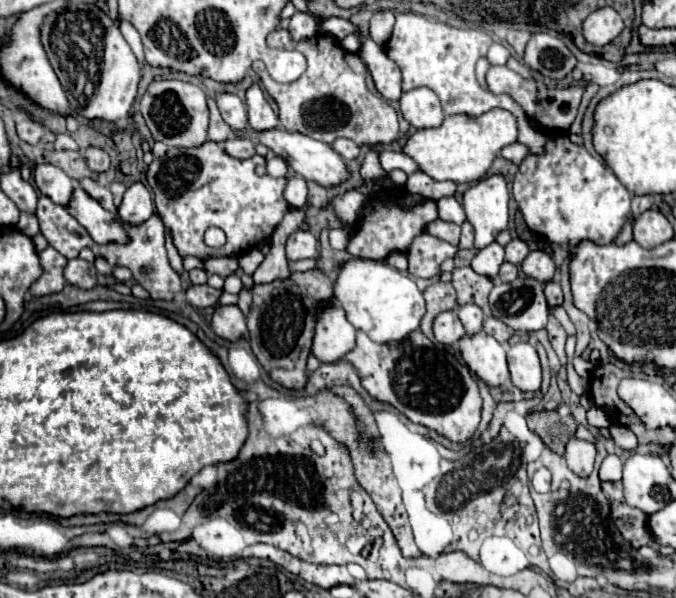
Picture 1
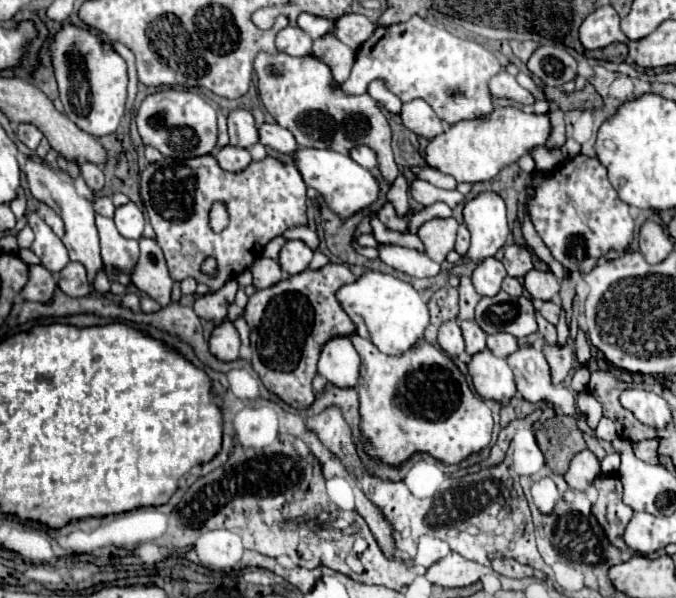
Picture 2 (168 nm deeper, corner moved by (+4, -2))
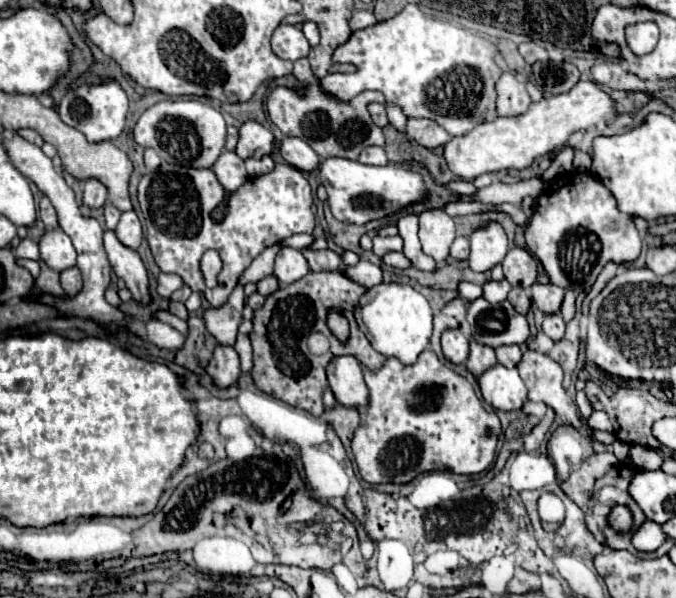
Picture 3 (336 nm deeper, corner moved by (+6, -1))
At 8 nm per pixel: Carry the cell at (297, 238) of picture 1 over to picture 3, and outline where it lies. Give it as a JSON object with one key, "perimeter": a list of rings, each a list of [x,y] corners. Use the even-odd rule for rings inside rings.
{"perimeter":[[[283,247],[275,259],[275,277],[279,279],[279,283],[285,283],[285,285],[295,283],[301,277],[305,277],[307,273],[309,273],[309,265],[307,265],[305,257],[301,255],[301,251]]]}

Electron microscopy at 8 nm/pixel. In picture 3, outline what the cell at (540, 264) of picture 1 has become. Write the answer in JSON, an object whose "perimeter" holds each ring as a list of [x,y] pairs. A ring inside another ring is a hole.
{"perimeter":[[[535,283],[531,287],[531,291],[533,291],[533,303],[539,307],[539,311],[543,311],[547,315],[559,313],[561,303],[563,303],[563,295],[565,295],[565,291],[561,287],[551,285],[551,283],[547,283],[547,285]]]}

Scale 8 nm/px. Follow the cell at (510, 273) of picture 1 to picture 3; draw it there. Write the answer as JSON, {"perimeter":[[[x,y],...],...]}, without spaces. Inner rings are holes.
{"perimeter":[[[517,287],[511,289],[507,301],[509,301],[509,303],[517,309],[517,313],[521,313],[521,315],[527,315],[527,311],[529,311],[529,307],[531,307],[531,301],[529,301],[527,293],[525,293],[523,289],[517,289]]]}

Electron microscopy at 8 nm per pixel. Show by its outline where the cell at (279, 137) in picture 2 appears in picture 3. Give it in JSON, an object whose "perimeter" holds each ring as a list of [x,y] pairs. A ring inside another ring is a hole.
{"perimeter":[[[285,137],[283,139],[281,155],[291,167],[295,167],[303,173],[313,173],[321,167],[321,157],[305,141],[301,141],[297,137]]]}

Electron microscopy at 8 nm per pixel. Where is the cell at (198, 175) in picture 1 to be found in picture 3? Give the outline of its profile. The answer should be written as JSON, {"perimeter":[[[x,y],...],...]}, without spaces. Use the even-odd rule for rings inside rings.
{"perimeter":[[[161,163],[157,171],[143,175],[139,183],[139,203],[157,267],[163,273],[181,275],[193,291],[205,295],[211,307],[223,307],[227,303],[241,273],[263,249],[281,243],[295,233],[313,233],[315,229],[311,185],[299,169],[293,169],[287,163],[275,165],[267,175],[247,179],[231,197],[225,197],[225,189],[221,189],[221,183],[211,169],[187,169]],[[221,201],[227,201],[227,213],[225,219],[215,221],[211,213]],[[207,249],[215,249],[223,261],[215,289],[205,287],[199,267],[201,255]]]}

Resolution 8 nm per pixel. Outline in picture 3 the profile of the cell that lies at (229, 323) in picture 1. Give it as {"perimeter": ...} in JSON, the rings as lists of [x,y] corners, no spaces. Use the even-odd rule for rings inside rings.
{"perimeter":[[[217,345],[213,351],[213,357],[205,369],[209,373],[209,377],[213,379],[213,383],[221,389],[235,385],[235,381],[241,375],[239,369],[239,355],[233,347],[225,347],[225,345]]]}

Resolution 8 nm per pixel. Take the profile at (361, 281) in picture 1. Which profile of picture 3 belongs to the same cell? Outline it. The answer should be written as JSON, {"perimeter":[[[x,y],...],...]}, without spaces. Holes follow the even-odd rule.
{"perimeter":[[[381,283],[371,287],[359,301],[361,325],[375,351],[385,357],[395,357],[403,365],[413,365],[419,353],[429,345],[433,333],[433,311],[429,301],[409,285]]]}

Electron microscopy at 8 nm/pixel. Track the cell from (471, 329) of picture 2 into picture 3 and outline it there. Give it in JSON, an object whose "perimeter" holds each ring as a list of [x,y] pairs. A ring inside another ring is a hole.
{"perimeter":[[[471,339],[471,353],[469,353],[469,359],[467,359],[465,367],[479,379],[487,369],[491,369],[491,367],[495,367],[495,365],[497,365],[495,351],[489,349],[489,347],[477,345],[477,343]]]}

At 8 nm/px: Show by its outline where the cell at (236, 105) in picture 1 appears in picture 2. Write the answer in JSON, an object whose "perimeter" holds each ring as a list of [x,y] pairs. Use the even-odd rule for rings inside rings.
{"perimeter":[[[241,108],[231,110],[227,116],[227,126],[229,126],[231,146],[249,148],[251,144],[257,142],[257,124],[249,110],[241,110]]]}

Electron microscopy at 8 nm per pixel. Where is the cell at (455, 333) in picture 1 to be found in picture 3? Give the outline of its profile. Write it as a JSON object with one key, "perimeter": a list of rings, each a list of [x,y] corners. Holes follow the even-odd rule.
{"perimeter":[[[449,329],[441,337],[443,345],[443,355],[447,361],[461,365],[469,357],[469,339],[459,331],[459,329]]]}

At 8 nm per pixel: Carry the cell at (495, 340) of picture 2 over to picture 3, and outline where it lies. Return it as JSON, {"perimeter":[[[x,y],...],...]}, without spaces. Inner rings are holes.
{"perimeter":[[[505,345],[495,353],[497,353],[497,361],[505,367],[517,367],[517,363],[521,361],[521,349],[517,345]]]}

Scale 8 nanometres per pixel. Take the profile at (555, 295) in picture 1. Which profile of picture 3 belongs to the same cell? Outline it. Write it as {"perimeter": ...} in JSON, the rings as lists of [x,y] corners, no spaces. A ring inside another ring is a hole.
{"perimeter":[[[555,313],[555,315],[545,315],[543,333],[545,333],[551,341],[561,341],[561,339],[563,339],[563,335],[565,335],[565,321],[561,319],[559,313]]]}

